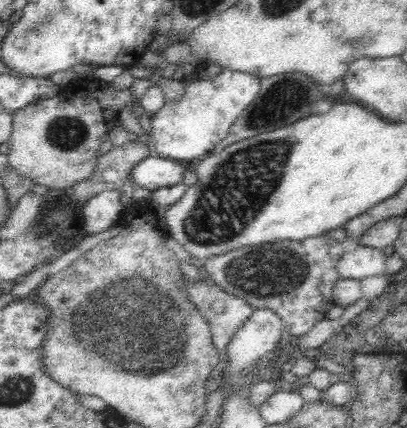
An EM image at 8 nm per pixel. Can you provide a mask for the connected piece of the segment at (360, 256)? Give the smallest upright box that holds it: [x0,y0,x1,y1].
[337,245,386,280]

